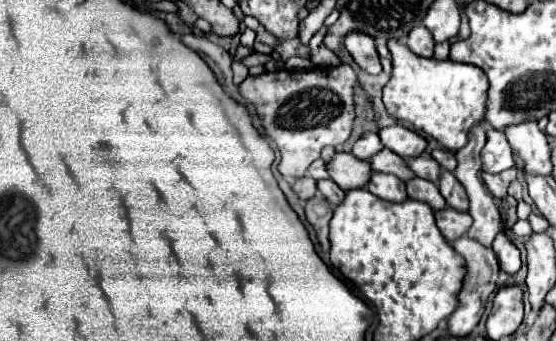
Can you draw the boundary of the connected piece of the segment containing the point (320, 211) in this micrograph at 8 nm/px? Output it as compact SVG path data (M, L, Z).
M317 192L317 196L313 196L307 204L305 204L305 214L307 214L307 222L315 228L317 240L323 248L323 252L329 252L329 220L333 214L333 206L325 200L323 194Z

